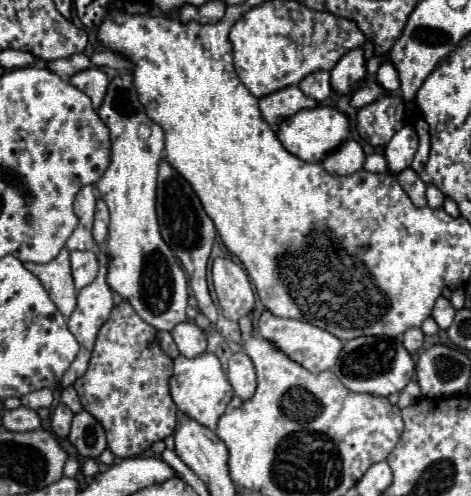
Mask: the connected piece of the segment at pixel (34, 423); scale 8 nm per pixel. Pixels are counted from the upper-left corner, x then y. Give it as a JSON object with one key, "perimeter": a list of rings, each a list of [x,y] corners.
{"perimeter":[[[20,406],[16,410],[6,410],[2,422],[4,422],[4,428],[12,432],[30,432],[40,428],[38,414],[26,406]]]}

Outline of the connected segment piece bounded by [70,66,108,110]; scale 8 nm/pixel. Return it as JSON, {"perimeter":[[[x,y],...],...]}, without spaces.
{"perimeter":[[[92,66],[88,70],[82,70],[82,72],[74,74],[70,78],[70,84],[74,84],[76,88],[80,88],[84,94],[88,94],[90,100],[92,100],[92,104],[94,104],[94,108],[98,110],[98,106],[104,100],[106,88],[108,88],[108,76],[100,68]]]}

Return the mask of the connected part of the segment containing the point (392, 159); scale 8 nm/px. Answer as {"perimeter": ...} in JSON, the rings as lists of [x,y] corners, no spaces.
{"perimeter":[[[404,126],[402,130],[398,130],[384,150],[388,172],[400,174],[402,170],[410,168],[416,150],[418,150],[418,136],[414,132],[414,126]]]}

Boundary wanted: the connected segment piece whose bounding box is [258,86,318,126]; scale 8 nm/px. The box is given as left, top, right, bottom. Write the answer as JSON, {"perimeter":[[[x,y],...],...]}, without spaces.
{"perimeter":[[[288,86],[278,92],[272,92],[270,96],[262,96],[260,100],[260,112],[262,118],[270,124],[276,126],[284,118],[304,110],[304,108],[316,108],[316,100],[306,96],[298,86]]]}

